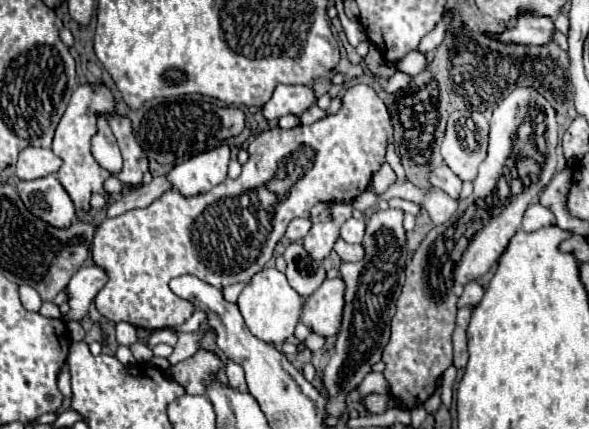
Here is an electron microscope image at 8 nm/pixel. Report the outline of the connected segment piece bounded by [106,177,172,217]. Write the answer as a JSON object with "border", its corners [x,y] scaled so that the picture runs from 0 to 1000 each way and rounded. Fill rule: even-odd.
{"border":[[[261,413],[255,431],[244,431],[224,450],[217,450],[214,459],[200,459],[197,469],[190,469],[180,483],[180,506],[200,506],[214,492],[224,487],[238,487],[238,483],[251,483],[258,469],[265,469],[278,445],[289,445],[292,431],[282,413]]]}

